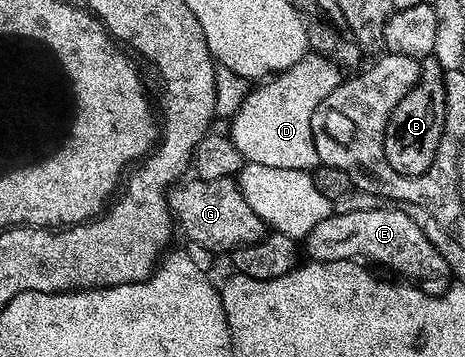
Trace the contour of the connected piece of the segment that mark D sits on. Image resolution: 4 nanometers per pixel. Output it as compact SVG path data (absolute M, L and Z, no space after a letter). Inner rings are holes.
M307 54L291 68L259 83L259 88L251 87L244 102L228 120L228 135L243 161L304 172L319 167L312 138L312 114L316 114L316 106L320 106L343 79L343 73L333 60Z

